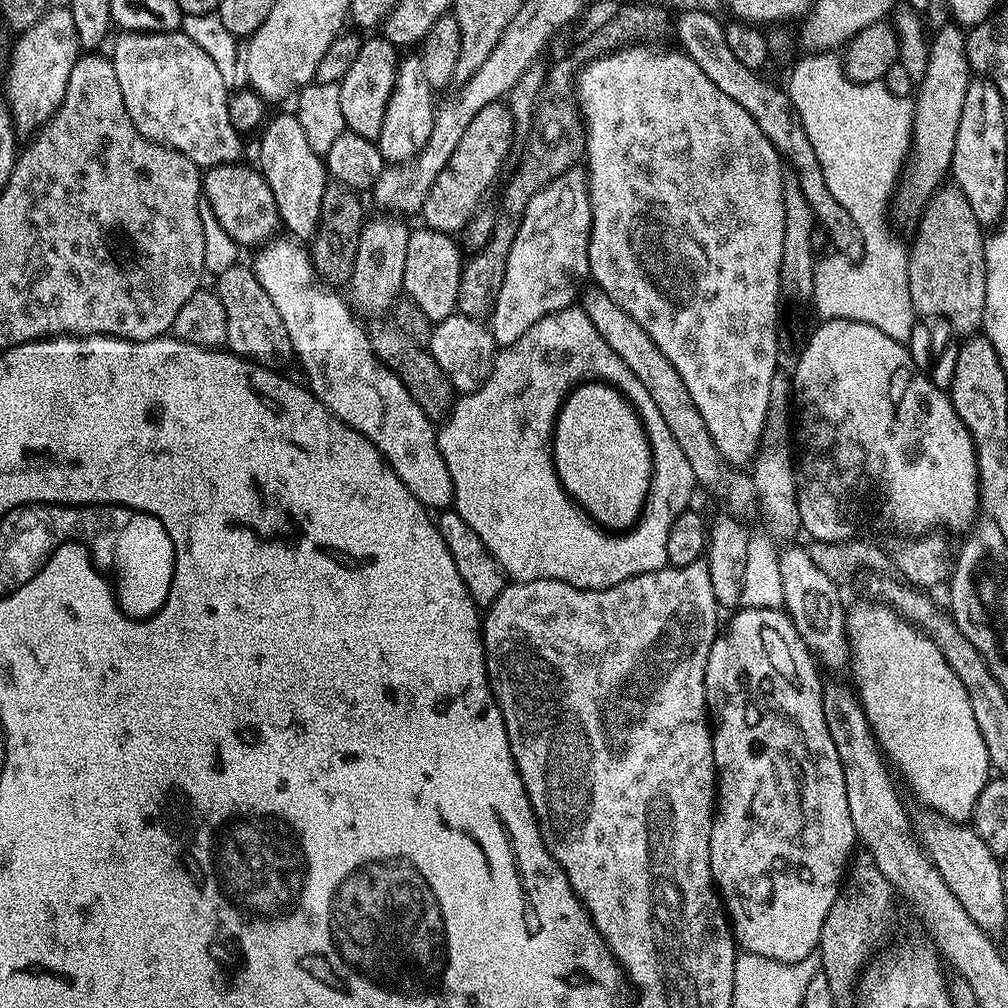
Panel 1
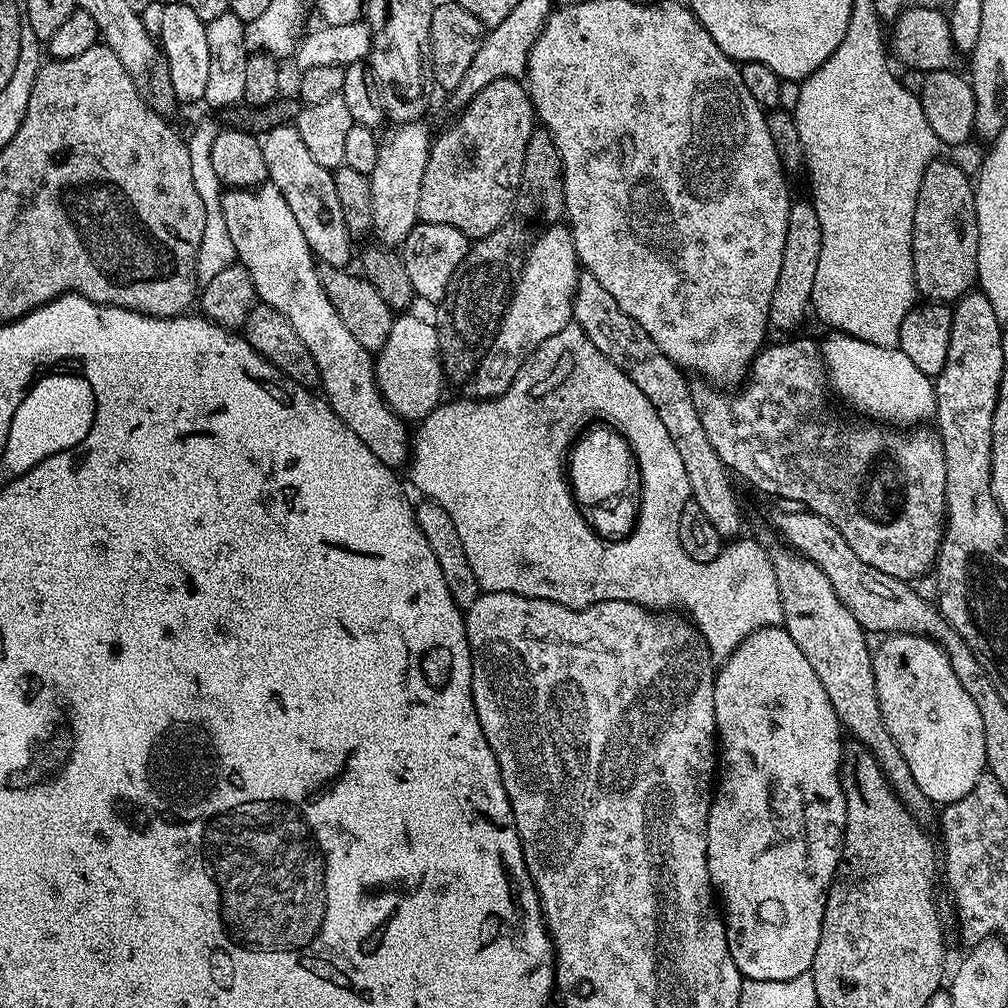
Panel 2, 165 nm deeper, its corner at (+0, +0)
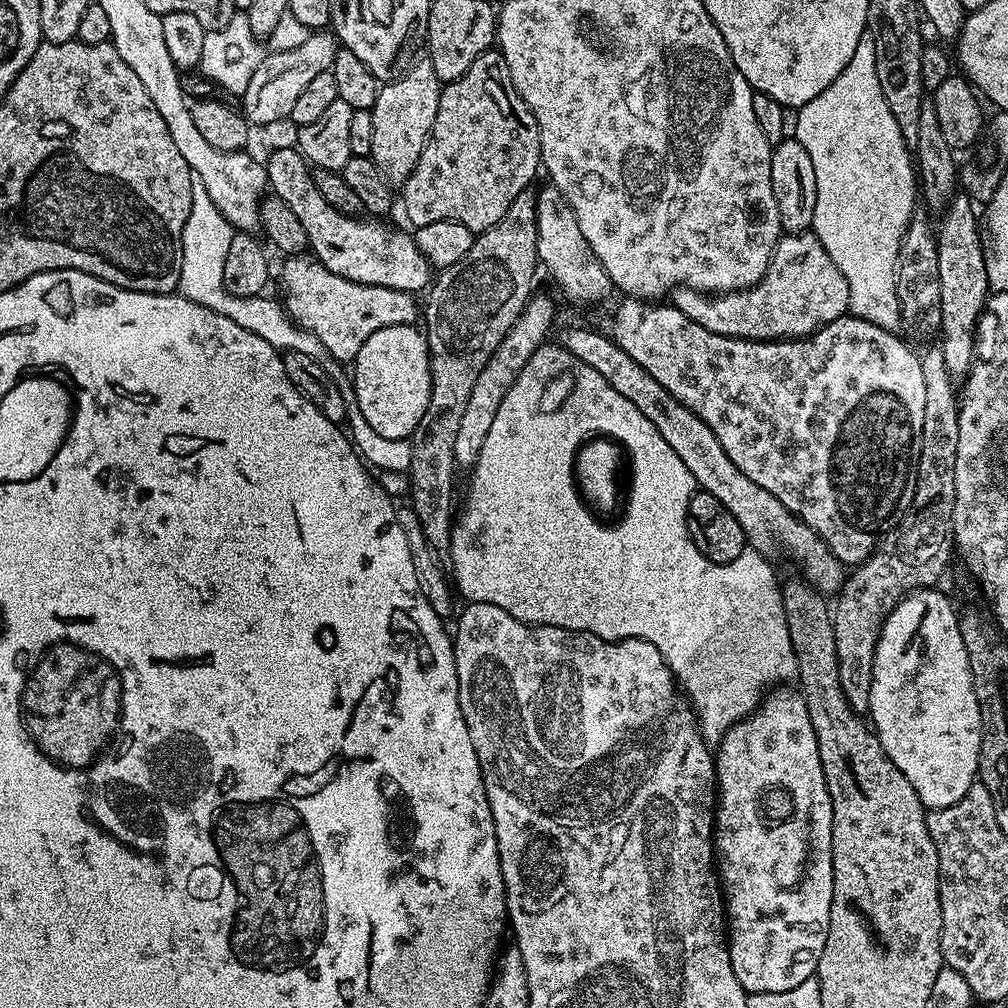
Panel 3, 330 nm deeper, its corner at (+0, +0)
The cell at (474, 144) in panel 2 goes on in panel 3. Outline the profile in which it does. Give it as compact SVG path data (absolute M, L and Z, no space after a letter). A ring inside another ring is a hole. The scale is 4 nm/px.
M489 50L474 58L474 66L470 66L462 78L443 85L438 114L418 158L418 166L414 166L410 178L402 185L404 212L413 229L449 220L462 222L462 226L479 234L499 222L502 214L510 210L510 202L531 185L528 183L541 168L538 122L518 90L514 90L514 78L510 78L510 66L506 66L504 55L499 50Z

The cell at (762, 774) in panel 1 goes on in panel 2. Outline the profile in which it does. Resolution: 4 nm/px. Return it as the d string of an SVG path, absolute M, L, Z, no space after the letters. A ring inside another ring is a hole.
M783 626L763 628L754 634L750 634L721 664L724 665L719 665L716 681L714 682L714 714L716 715L716 735L718 737L718 779L714 784L714 795L710 806L710 814L708 815L708 873L712 879L715 895L722 905L724 929L730 946L730 958L734 958L734 966L738 966L741 977L744 980L782 982L783 980L803 976L812 967L814 950L818 950L818 942L822 934L822 918L826 910L828 891L832 885L832 879L836 876L836 868L840 865L840 847L844 845L844 827L846 826L846 798L840 785L840 761L842 759L842 739L840 740L840 736L842 737L842 729L840 719L834 714L834 706L830 706L830 698L826 698L826 690L822 690L822 682L818 678L818 674L814 674L814 666L810 666L810 662L806 662L806 654L802 654L802 650L798 650L798 646L794 646L794 638L790 638L790 634Z

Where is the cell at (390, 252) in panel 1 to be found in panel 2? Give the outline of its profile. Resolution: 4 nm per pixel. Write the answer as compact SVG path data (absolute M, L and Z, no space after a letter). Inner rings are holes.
M415 120L409 124L389 127L385 136L379 137L378 162L374 166L370 182L370 202L374 210L372 232L384 246L403 245L410 230L420 220L418 197L422 194L422 174L426 174L428 152L433 137L428 136L427 123Z

